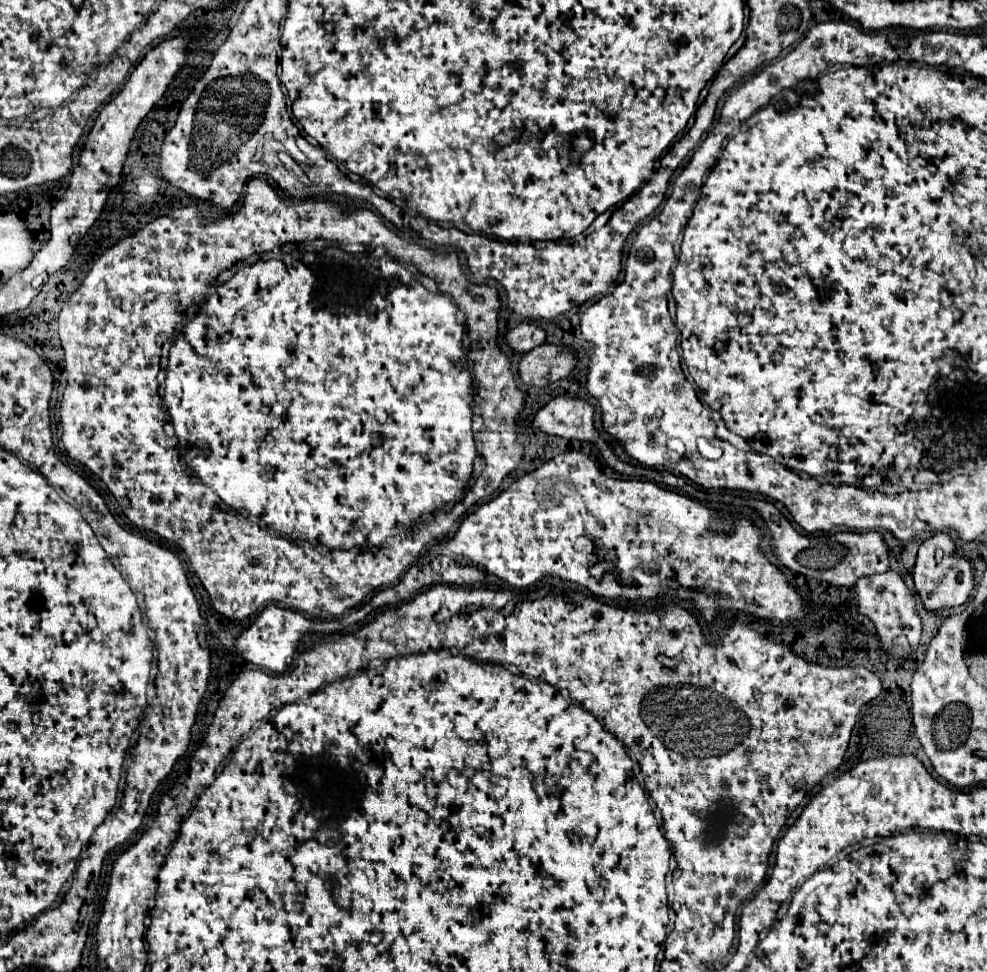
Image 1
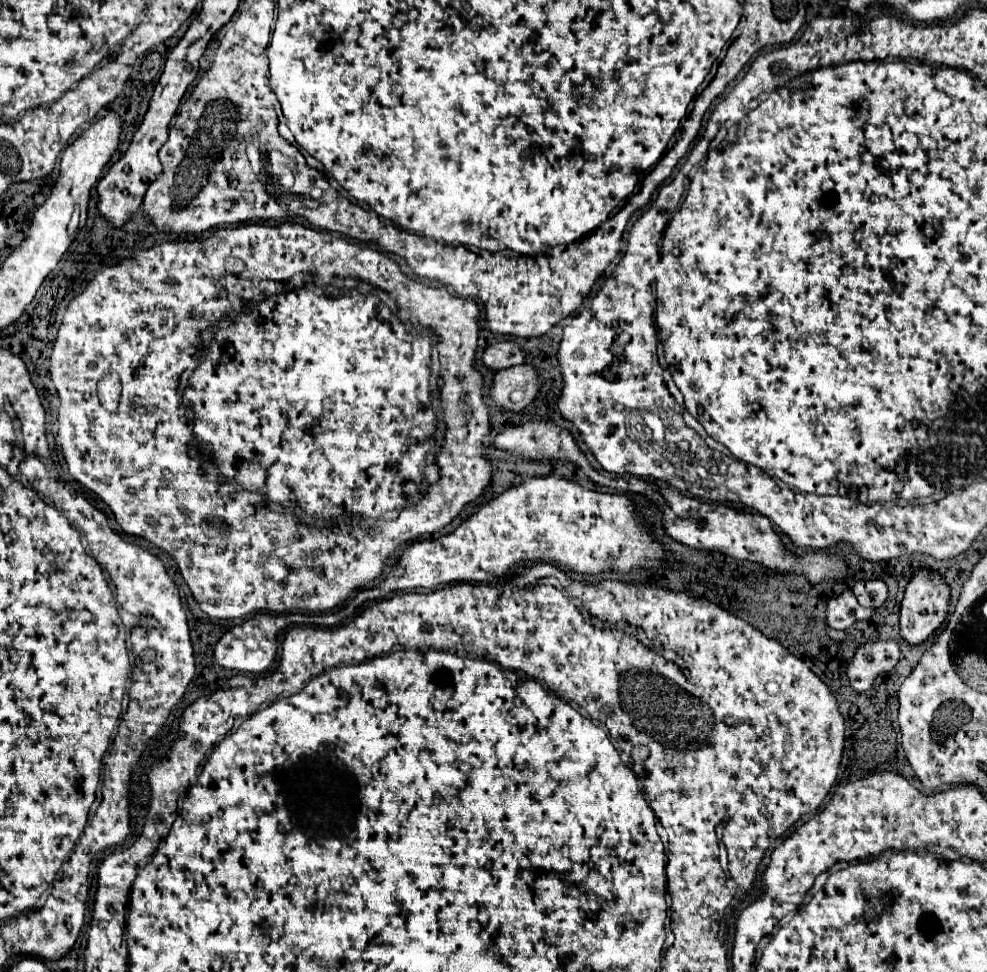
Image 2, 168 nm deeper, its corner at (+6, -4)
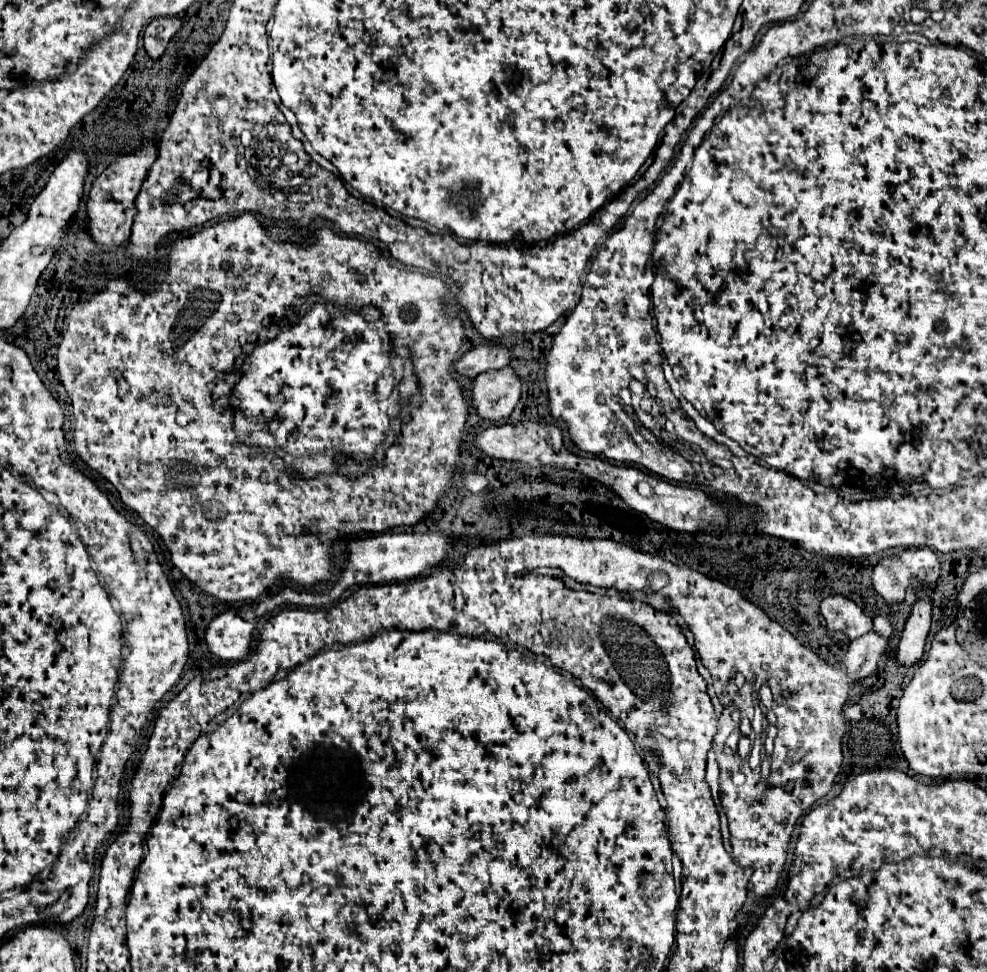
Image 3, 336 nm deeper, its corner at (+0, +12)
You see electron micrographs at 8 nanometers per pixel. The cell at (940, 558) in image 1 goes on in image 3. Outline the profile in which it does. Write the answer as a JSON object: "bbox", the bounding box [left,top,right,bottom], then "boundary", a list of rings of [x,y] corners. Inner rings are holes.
{"bbox":[896,596,934,666],"boundary":[[[930,596],[914,602],[910,616],[906,620],[906,626],[904,626],[902,638],[900,638],[900,644],[898,644],[896,656],[898,656],[900,664],[910,666],[922,658],[924,642],[926,642],[926,636],[928,636],[928,630],[932,624],[932,606],[934,606],[934,602]]]}

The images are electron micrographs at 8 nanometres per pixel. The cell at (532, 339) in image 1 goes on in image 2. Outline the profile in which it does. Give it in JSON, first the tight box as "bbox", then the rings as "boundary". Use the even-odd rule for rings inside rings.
{"bbox":[482,342,524,370],"boundary":[[[498,342],[484,350],[482,364],[488,370],[504,370],[518,364],[524,364],[524,352],[514,342]]]}

